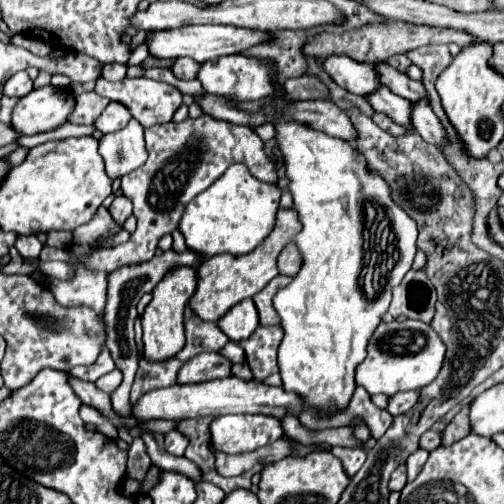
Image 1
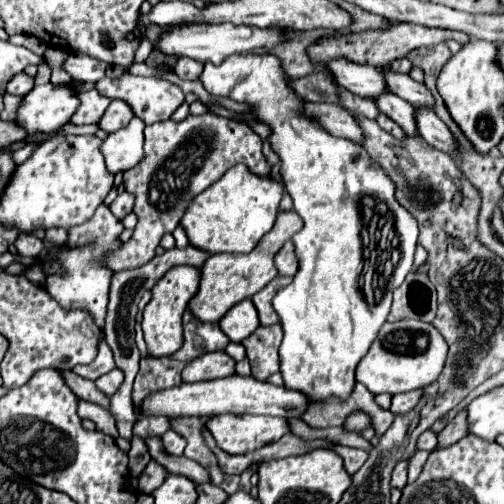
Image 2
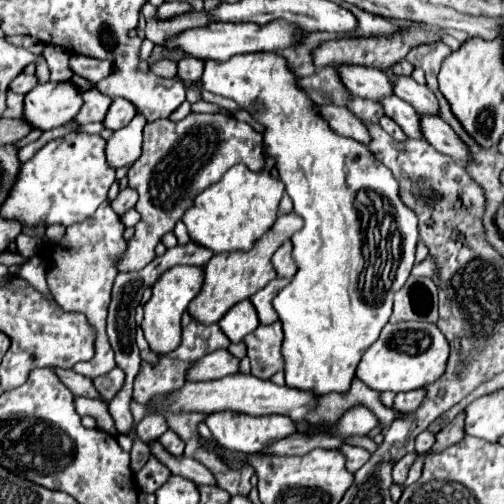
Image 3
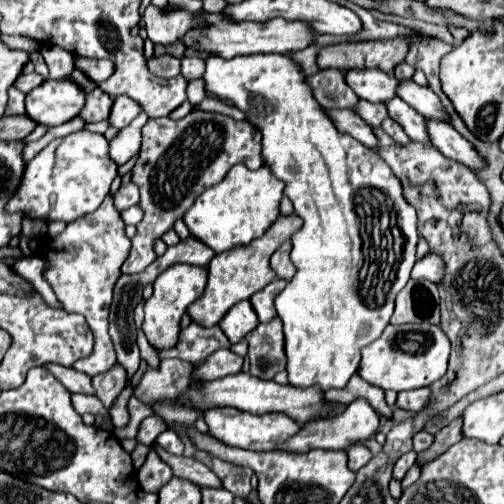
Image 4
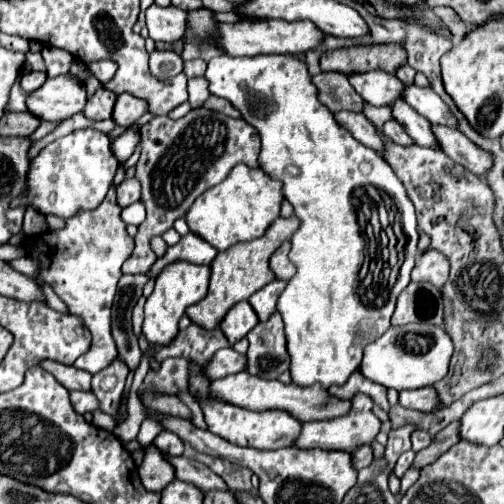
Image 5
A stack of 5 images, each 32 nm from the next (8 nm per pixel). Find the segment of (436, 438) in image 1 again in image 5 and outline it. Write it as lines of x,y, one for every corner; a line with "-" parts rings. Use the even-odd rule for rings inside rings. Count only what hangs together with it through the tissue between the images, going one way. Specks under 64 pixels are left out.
414,430
412,432
412,450
414,452
418,452
418,450
422,450
422,448
426,448
428,444
430,444
430,436
428,436
428,432
424,432
424,430

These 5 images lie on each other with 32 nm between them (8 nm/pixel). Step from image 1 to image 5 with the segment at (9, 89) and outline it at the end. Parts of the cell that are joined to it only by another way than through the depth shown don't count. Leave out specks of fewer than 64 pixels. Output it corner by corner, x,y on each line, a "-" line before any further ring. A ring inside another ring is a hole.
26,72
24,76
22,76
22,88
26,90
26,92
34,92
36,88
40,88
44,82
46,82
46,74
44,72

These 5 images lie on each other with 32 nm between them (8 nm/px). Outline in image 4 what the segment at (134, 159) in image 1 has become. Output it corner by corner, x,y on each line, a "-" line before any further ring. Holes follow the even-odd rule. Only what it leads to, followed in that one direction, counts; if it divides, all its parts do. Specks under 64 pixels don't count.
140,114
130,126
120,130
116,138
110,140
110,158
122,166
140,150
140,128
148,122
148,116

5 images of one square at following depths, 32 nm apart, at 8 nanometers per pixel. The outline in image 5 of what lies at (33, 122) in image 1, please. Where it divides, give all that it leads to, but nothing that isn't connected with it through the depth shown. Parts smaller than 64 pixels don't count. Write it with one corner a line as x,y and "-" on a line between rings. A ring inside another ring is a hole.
62,74
48,78
42,88
28,96
28,110
42,120
66,120
76,112
82,112
86,104
86,88
80,78

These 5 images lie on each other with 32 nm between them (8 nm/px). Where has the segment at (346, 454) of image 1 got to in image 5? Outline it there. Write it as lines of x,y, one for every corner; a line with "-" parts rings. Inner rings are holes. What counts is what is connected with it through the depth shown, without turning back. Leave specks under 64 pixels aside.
362,446
362,448
358,448
358,452
354,452
352,454
352,460
354,460
354,468
364,468
364,466
368,466
368,464
372,464
372,460
374,460
374,454
372,454
372,448
370,446

